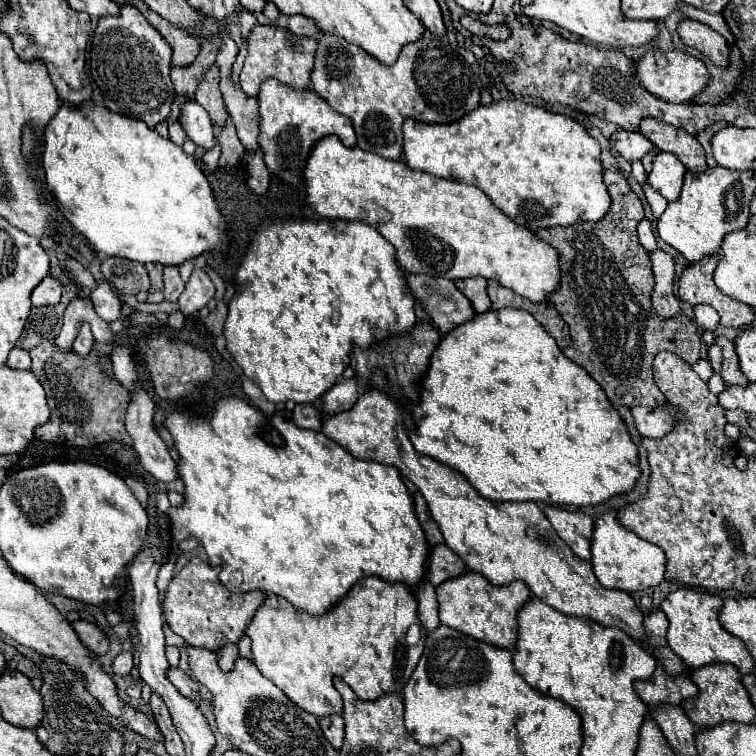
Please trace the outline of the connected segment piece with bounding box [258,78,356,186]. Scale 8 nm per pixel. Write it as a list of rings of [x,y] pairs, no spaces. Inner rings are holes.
[[[268,78],[262,82],[258,92],[258,114],[260,114],[260,134],[258,144],[264,150],[264,162],[272,174],[282,178],[292,186],[302,184],[302,168],[308,158],[312,144],[328,134],[336,134],[346,146],[356,144],[356,134],[352,128],[352,120],[334,112],[328,102],[318,96],[314,90],[296,90],[284,86],[282,82]]]

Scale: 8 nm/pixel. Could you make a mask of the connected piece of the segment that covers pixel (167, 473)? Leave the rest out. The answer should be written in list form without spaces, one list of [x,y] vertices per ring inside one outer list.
[[[140,380],[136,382],[132,398],[126,408],[126,430],[132,436],[134,450],[140,456],[140,464],[160,482],[172,482],[176,474],[176,462],[170,458],[166,444],[156,434],[152,416],[154,416],[154,402],[148,392],[142,388]]]

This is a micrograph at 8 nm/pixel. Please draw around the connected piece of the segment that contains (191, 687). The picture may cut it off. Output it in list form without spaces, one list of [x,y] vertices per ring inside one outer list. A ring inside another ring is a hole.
[[[168,668],[166,678],[178,688],[178,692],[182,696],[198,700],[198,682],[194,682],[186,672],[182,672],[180,668]]]

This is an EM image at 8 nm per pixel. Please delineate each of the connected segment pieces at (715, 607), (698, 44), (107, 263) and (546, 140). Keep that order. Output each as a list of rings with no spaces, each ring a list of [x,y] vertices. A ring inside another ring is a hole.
[[[678,588],[676,592],[670,592],[664,598],[660,608],[670,620],[668,646],[688,668],[694,670],[712,662],[730,662],[738,666],[742,674],[752,672],[754,662],[748,650],[744,648],[744,644],[736,636],[728,634],[718,622],[718,612],[722,608],[722,598],[718,594],[698,590],[698,588]]]
[[[684,20],[678,26],[678,34],[682,38],[684,44],[700,50],[706,58],[712,60],[712,64],[726,68],[728,66],[728,44],[724,40],[724,36],[720,36],[718,32],[714,32],[712,28],[708,28],[706,24],[700,24],[696,20]]]
[[[106,258],[100,270],[104,274],[104,280],[124,296],[136,296],[138,292],[150,290],[150,280],[144,264],[126,258]]]
[[[500,100],[490,106],[480,104],[474,112],[452,124],[426,124],[406,118],[402,132],[402,158],[408,168],[478,186],[490,196],[498,210],[528,230],[570,226],[580,220],[596,222],[604,218],[610,208],[610,196],[602,182],[600,144],[586,132],[582,124],[564,114],[554,114],[522,100]]]

